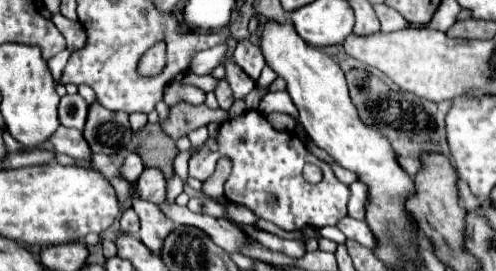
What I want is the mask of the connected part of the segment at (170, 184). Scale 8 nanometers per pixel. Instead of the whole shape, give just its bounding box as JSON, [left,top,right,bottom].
[167,173,184,203]

